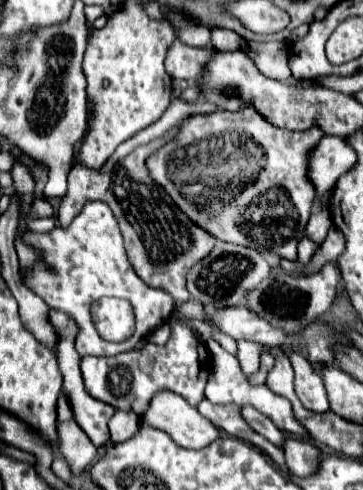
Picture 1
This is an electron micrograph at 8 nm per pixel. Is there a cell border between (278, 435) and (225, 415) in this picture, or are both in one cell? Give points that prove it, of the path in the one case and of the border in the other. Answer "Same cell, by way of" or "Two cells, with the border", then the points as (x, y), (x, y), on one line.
Two cells, with the border (241, 407), (241, 415), (246, 424), (249, 424), (250, 428), (253, 428), (266, 440), (280, 447)

